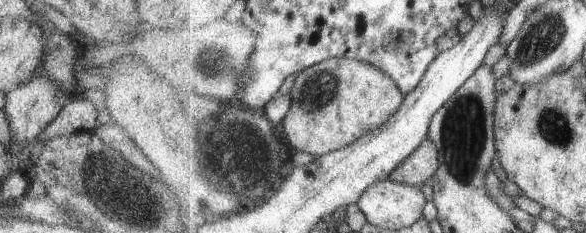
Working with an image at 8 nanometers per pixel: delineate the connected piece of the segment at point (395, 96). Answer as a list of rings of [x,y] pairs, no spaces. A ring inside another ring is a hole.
[[[332,57],[298,73],[291,88],[292,105],[282,121],[288,146],[316,158],[347,147],[391,120],[406,95],[389,74],[375,65]]]

